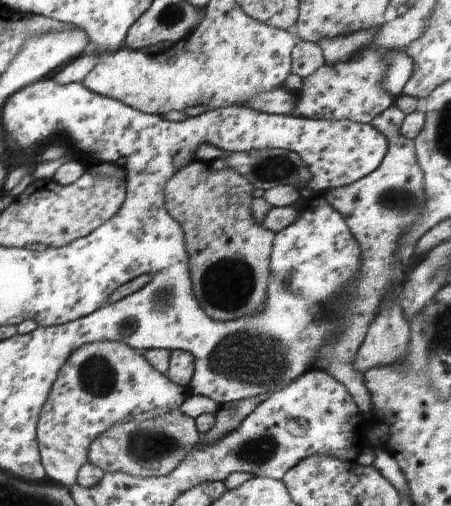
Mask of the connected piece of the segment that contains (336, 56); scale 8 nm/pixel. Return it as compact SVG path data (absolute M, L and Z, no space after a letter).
M378 29L361 30L348 36L321 40L317 45L322 49L324 61L334 64L336 61L349 59L354 53L366 48L377 32Z

